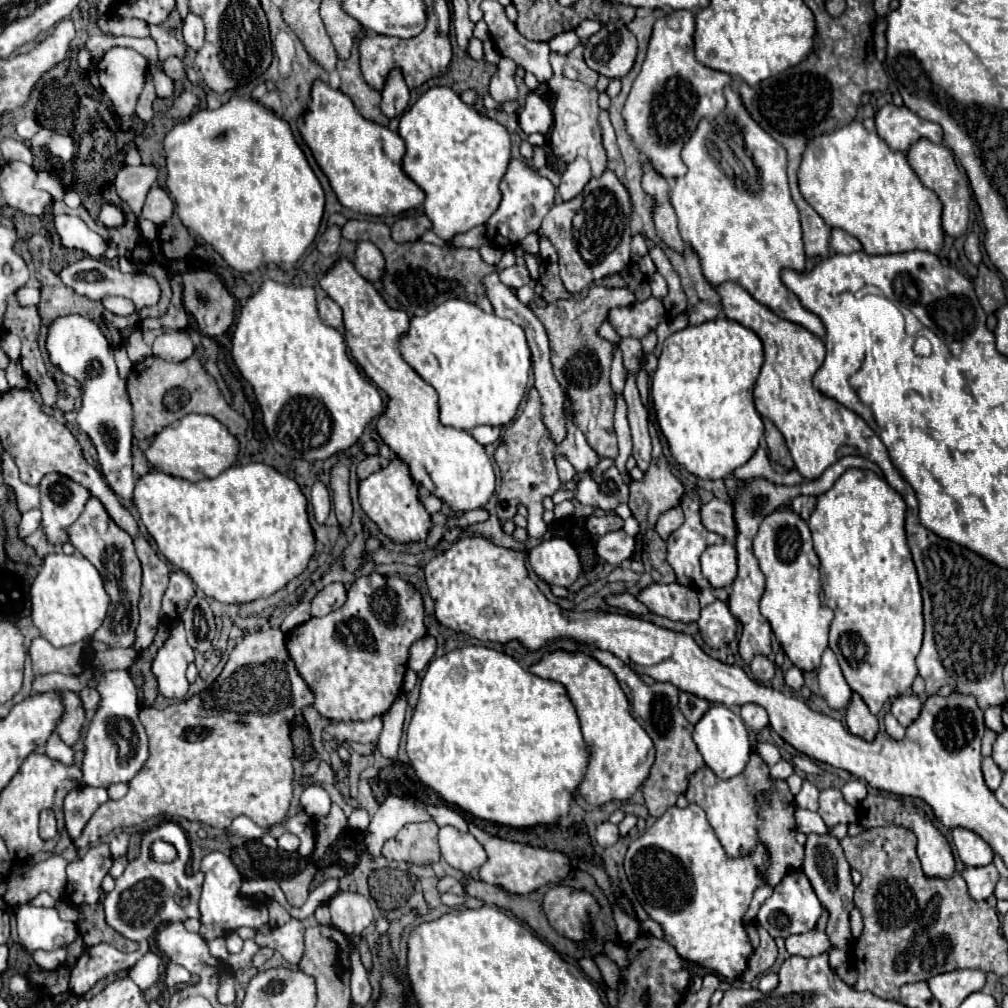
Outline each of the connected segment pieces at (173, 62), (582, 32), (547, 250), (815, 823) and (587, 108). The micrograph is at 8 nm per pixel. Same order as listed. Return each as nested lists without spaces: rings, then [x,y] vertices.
[[[171,56],[171,58],[167,58],[167,60],[163,62],[163,72],[165,72],[169,78],[173,78],[173,80],[183,80],[183,78],[185,78],[183,66],[185,66],[185,62],[183,62],[181,58]]]
[[[583,20],[577,28],[575,28],[575,32],[577,32],[577,36],[585,42],[593,32],[597,32],[601,28],[601,24],[599,22],[595,22],[595,20]]]
[[[541,238],[541,252],[539,252],[539,256],[541,256],[543,260],[557,262],[557,250],[555,250],[553,244],[551,244],[549,240],[545,240],[545,238]]]
[[[797,808],[795,810],[795,822],[797,822],[797,830],[799,832],[817,832],[817,834],[825,834],[829,832],[827,826],[823,824],[821,816],[817,812],[811,812],[811,810],[803,810],[803,808]]]
[[[575,46],[569,54],[551,52],[553,78],[549,88],[555,94],[553,104],[553,130],[551,130],[551,148],[553,154],[565,162],[573,162],[577,156],[583,156],[591,162],[593,176],[601,176],[607,170],[607,154],[601,144],[601,126],[599,126],[599,92],[595,88],[599,74],[593,72],[583,60],[583,46]]]

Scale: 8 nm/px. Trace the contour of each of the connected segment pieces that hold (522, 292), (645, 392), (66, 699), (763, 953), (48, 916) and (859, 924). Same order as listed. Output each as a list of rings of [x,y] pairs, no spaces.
[[[531,280],[527,286],[519,288],[519,290],[517,290],[517,296],[519,296],[519,300],[521,300],[521,302],[531,302],[531,300],[535,300],[535,302],[539,302],[541,306],[545,306],[545,304],[547,304],[543,298],[535,296],[535,282],[533,282],[533,280]]]
[[[641,370],[637,374],[637,386],[639,386],[639,392],[641,392],[641,400],[645,406],[649,406],[649,374],[645,370]]]
[[[61,692],[61,700],[65,706],[65,712],[63,712],[55,732],[61,736],[61,740],[65,744],[73,746],[81,734],[81,726],[85,722],[85,710],[75,692]]]
[[[755,922],[755,926],[757,926],[759,938],[761,938],[761,944],[759,944],[759,948],[753,952],[753,956],[747,962],[747,968],[745,968],[743,976],[741,976],[743,982],[751,982],[753,978],[761,976],[763,972],[767,972],[777,962],[775,940],[765,932],[765,928],[761,928],[759,922]]]
[[[19,904],[15,916],[19,942],[31,952],[37,948],[63,948],[79,934],[73,922],[63,922],[59,918],[57,908]]]
[[[857,906],[851,908],[849,912],[849,922],[851,922],[851,934],[857,938],[861,934],[861,928],[863,928],[863,920],[861,920],[861,912],[857,910]]]

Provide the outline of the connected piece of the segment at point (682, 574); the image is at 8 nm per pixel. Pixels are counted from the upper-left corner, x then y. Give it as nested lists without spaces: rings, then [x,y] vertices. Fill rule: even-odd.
[[[691,492],[691,494],[687,494],[687,496],[683,498],[681,508],[683,508],[683,512],[685,512],[685,522],[683,522],[681,528],[677,528],[677,530],[667,538],[667,562],[669,562],[671,568],[675,570],[675,576],[677,576],[677,582],[679,582],[679,584],[685,584],[685,586],[689,586],[689,588],[709,588],[719,600],[727,600],[725,590],[713,588],[713,586],[703,578],[703,574],[701,574],[701,566],[699,566],[699,556],[701,556],[701,552],[703,552],[707,546],[711,546],[711,544],[723,544],[725,538],[719,536],[719,534],[715,534],[715,532],[709,532],[709,530],[701,524],[701,520],[699,520],[699,506],[701,506],[701,504],[699,504],[699,496],[697,496],[695,492]]]

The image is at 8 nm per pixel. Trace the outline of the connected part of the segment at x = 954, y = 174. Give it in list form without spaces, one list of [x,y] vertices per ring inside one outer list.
[[[919,140],[909,152],[907,152],[907,160],[911,164],[911,168],[915,170],[915,174],[919,176],[921,184],[931,188],[941,204],[943,204],[943,214],[941,214],[941,228],[947,236],[959,238],[965,234],[967,224],[969,224],[969,202],[971,202],[971,192],[969,192],[969,180],[967,174],[959,172],[957,164],[955,164],[955,156],[949,148],[941,146],[941,144],[933,144],[929,140]]]

